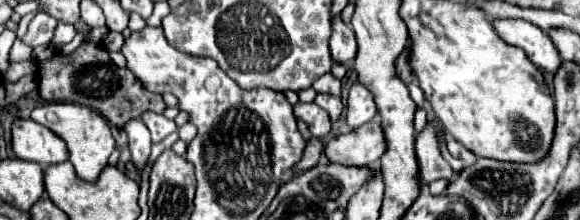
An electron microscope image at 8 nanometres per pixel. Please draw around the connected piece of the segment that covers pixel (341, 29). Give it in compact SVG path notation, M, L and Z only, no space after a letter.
M340 16L332 18L332 36L330 36L330 54L336 62L346 64L356 56L356 38L348 24Z

